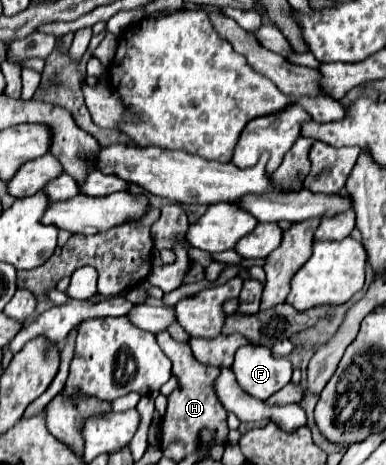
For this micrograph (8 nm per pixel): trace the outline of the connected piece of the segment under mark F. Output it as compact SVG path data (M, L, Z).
M245 345L235 353L231 371L245 393L267 401L291 381L293 367L287 359L273 357L267 347Z

